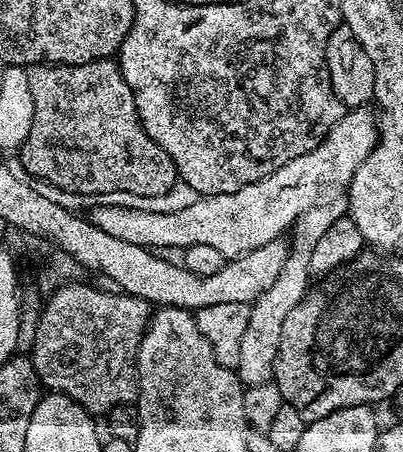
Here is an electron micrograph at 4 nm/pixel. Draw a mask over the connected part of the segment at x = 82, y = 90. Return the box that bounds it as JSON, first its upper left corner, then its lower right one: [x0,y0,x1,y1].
[21,59,177,197]

